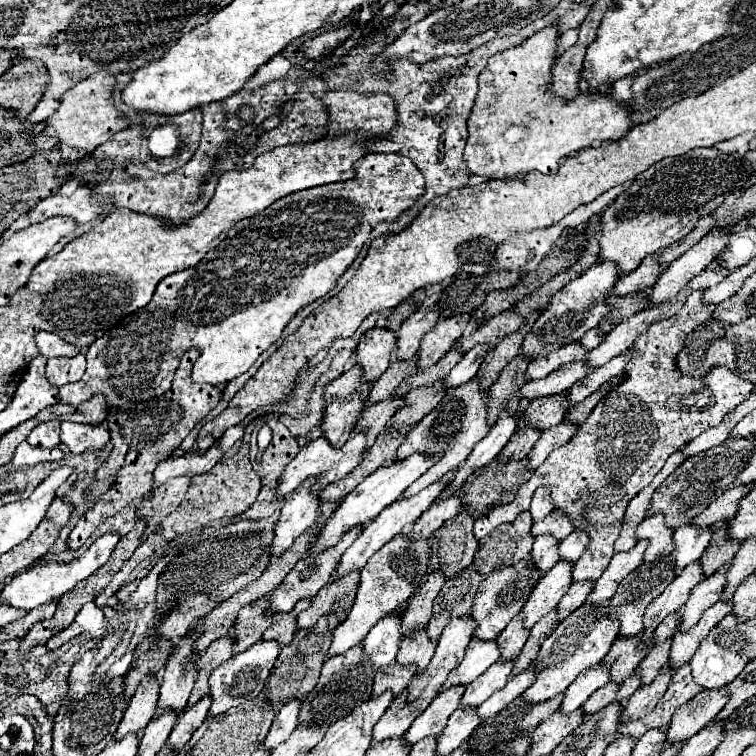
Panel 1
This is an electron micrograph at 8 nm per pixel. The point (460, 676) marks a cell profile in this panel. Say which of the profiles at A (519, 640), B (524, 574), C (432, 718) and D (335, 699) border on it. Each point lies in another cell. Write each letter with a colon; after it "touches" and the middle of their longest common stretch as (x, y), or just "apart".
A: touches (499, 647)
B: touches (483, 638)
C: touches (454, 685)
D: apart

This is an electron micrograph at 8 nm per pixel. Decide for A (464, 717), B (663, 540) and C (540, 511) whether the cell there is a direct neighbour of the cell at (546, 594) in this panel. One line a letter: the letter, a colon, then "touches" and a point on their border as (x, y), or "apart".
A: apart
B: apart
C: apart

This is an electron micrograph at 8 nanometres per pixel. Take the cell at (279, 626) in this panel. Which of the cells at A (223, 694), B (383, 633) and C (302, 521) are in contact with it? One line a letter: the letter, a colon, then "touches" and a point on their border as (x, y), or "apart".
A: touches (273, 639)
B: apart
C: apart

